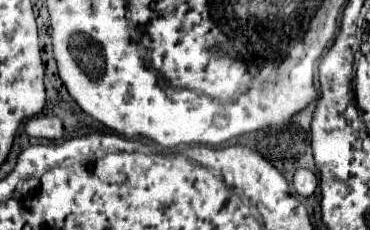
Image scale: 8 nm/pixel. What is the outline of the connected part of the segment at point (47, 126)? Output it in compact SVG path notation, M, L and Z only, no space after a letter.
M40 115L26 121L26 133L30 137L42 137L42 139L58 139L62 137L62 121L56 115Z

